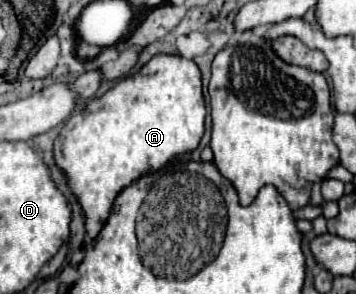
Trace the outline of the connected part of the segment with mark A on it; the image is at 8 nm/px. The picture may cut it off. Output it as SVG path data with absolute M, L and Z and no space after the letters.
M156 55L138 73L120 79L102 97L92 99L82 111L74 113L54 141L54 161L64 171L70 191L76 195L84 219L86 233L94 239L104 227L116 195L144 175L152 175L176 155L194 151L204 135L206 105L202 95L200 69L194 61L180 55Z

